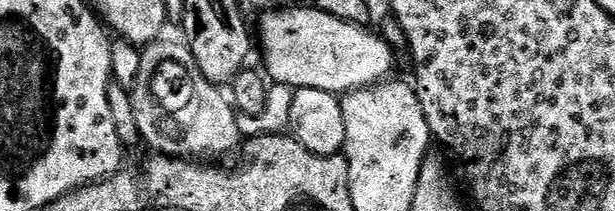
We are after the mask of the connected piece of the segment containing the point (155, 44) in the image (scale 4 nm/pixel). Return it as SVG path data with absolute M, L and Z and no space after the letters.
M164 39L153 41L141 51L138 78L135 87L130 90L141 141L159 155L181 158L220 158L216 156L222 156L235 147L237 149L241 145L242 135L235 107L217 85L205 78L185 43Z

